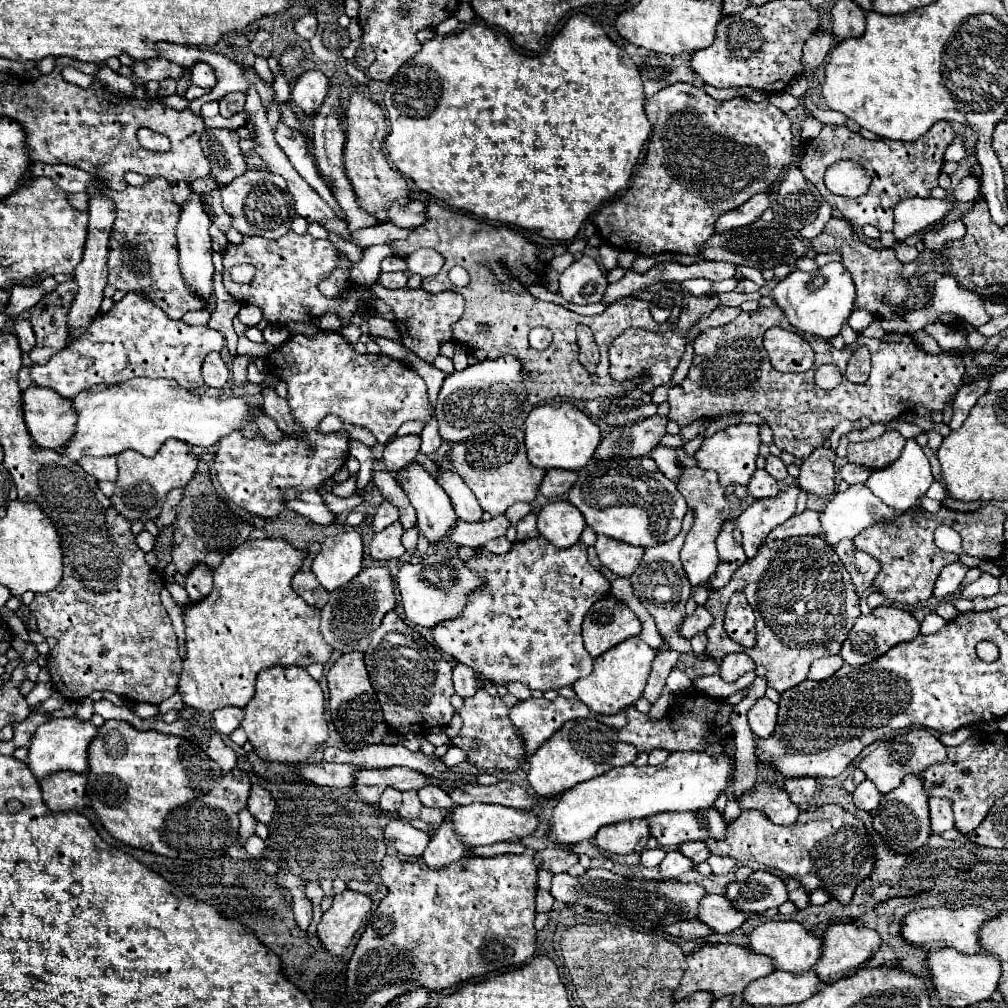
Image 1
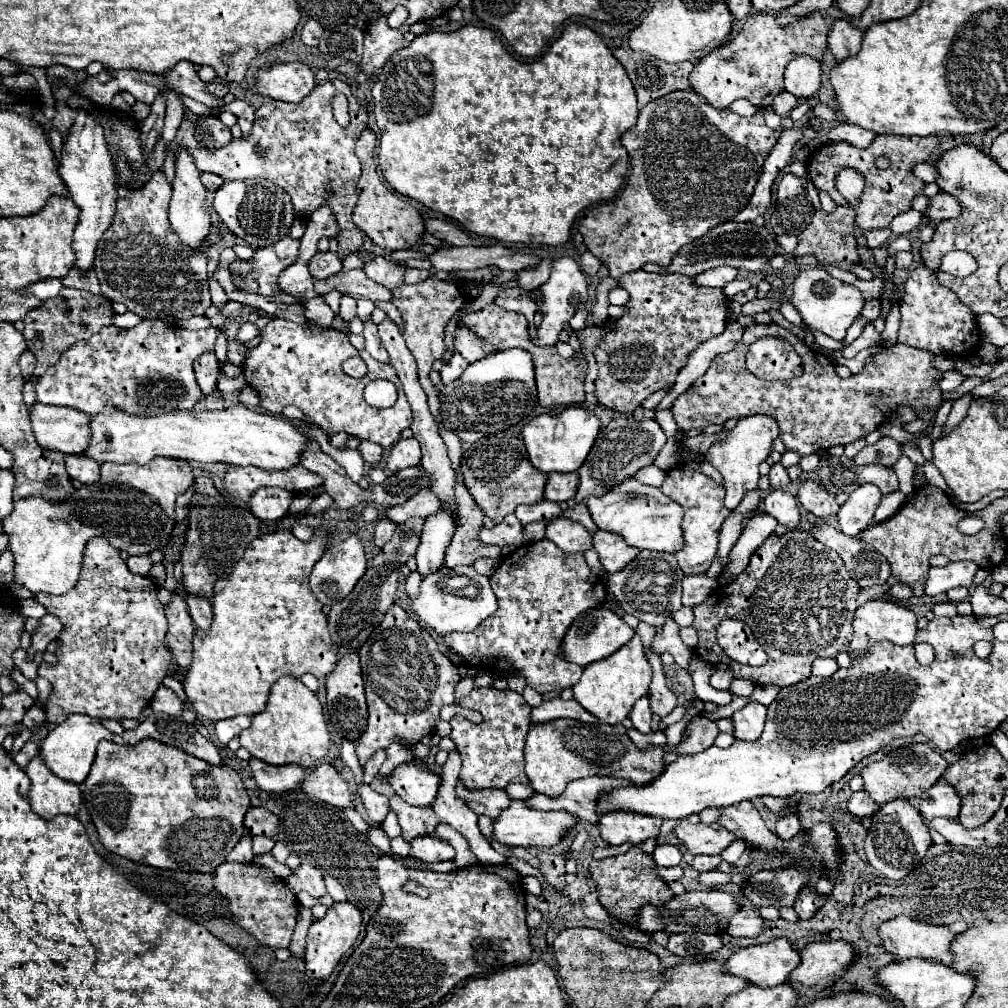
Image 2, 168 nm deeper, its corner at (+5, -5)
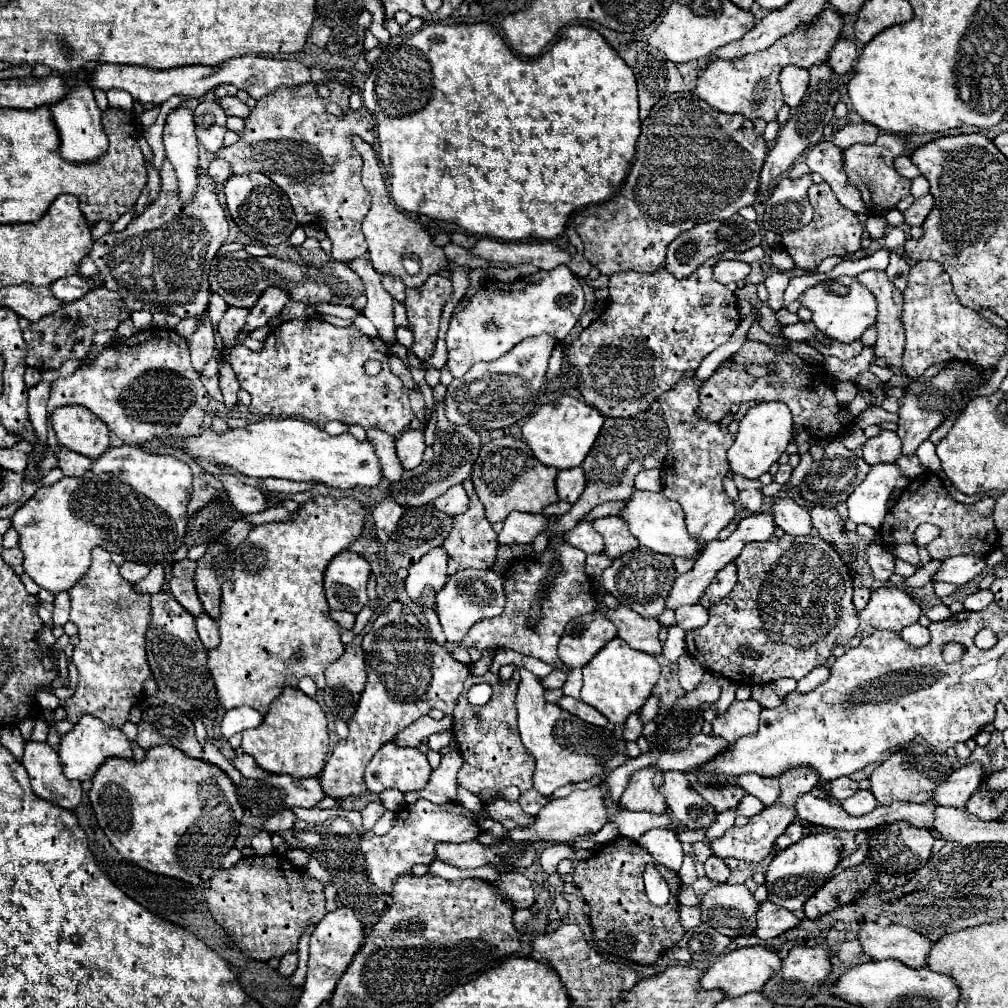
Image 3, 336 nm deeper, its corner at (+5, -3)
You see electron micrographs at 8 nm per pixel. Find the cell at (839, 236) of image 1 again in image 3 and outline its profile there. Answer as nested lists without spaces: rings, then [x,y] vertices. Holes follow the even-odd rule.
[[[822,181],[818,185],[814,183],[808,189],[808,199],[810,199],[810,205],[814,207],[814,219],[804,229],[782,233],[780,243],[784,245],[786,253],[792,257],[794,265],[798,269],[804,269],[804,271],[810,273],[826,257],[832,257],[832,255],[846,257],[846,255],[858,251],[864,227],[860,225],[856,213],[852,213],[852,211],[848,211],[846,207],[840,205],[840,201],[834,197],[834,193],[832,193],[832,189],[830,189],[830,185],[826,181]]]

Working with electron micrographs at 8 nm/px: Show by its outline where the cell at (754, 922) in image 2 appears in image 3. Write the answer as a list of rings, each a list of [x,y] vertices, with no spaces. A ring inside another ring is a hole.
[[[766,901],[766,903],[762,903],[760,913],[758,913],[756,935],[760,939],[774,939],[774,937],[794,929],[798,923],[800,923],[800,919],[792,911]]]

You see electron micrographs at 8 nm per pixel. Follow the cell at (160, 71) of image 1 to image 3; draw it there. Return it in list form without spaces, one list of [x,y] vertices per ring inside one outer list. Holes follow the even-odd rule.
[[[224,97],[220,99],[220,105],[222,109],[226,111],[226,115],[234,115],[234,117],[240,117],[240,119],[248,119],[250,115],[250,109],[246,103],[242,103],[238,97]]]

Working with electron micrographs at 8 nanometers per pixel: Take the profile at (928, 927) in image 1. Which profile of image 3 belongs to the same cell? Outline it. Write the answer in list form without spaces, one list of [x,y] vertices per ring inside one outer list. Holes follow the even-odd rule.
[[[864,923],[858,931],[858,941],[862,945],[862,951],[874,961],[898,959],[912,969],[926,967],[926,955],[932,945],[924,935],[908,927],[880,927],[878,923]]]

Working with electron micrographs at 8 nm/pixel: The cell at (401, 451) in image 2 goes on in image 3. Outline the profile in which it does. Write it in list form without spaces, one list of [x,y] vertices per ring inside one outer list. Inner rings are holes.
[[[408,429],[396,439],[396,451],[398,459],[404,469],[414,469],[422,463],[422,453],[424,453],[424,433],[420,429]]]

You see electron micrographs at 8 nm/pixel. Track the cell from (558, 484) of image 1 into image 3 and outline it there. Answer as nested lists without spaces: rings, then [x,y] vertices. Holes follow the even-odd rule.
[[[574,467],[574,469],[560,471],[558,473],[558,479],[556,479],[556,489],[558,489],[558,497],[562,501],[576,503],[578,497],[586,489],[586,477],[584,477],[582,467]]]

